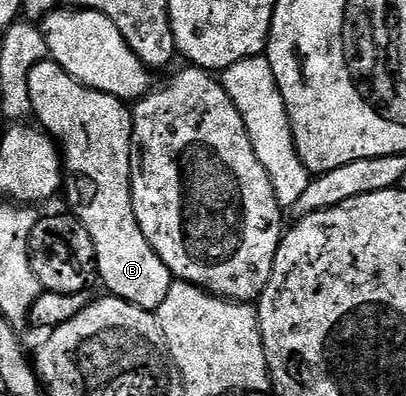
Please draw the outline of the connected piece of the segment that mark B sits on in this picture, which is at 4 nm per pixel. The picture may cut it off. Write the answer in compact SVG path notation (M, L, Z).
M46 58L43 62L39 62L35 66L35 70L31 70L31 78L27 78L27 90L31 94L31 106L33 107L31 116L44 131L53 137L54 141L63 149L63 197L69 203L68 211L81 221L81 225L87 230L87 234L91 234L91 242L97 251L97 276L106 284L108 291L114 296L121 297L122 300L131 302L140 308L155 310L163 302L163 298L167 298L167 290L173 285L174 277L167 270L167 266L163 266L163 262L159 258L159 254L155 254L155 250L151 250L151 246L147 242L147 238L143 238L143 230L139 230L139 222L135 218L135 210L133 209L133 175L131 174L131 146L133 145L133 114L130 105L118 97L111 94L103 94L94 88L83 86L71 74L67 74L67 70L63 70L63 66L59 66L51 58Z

